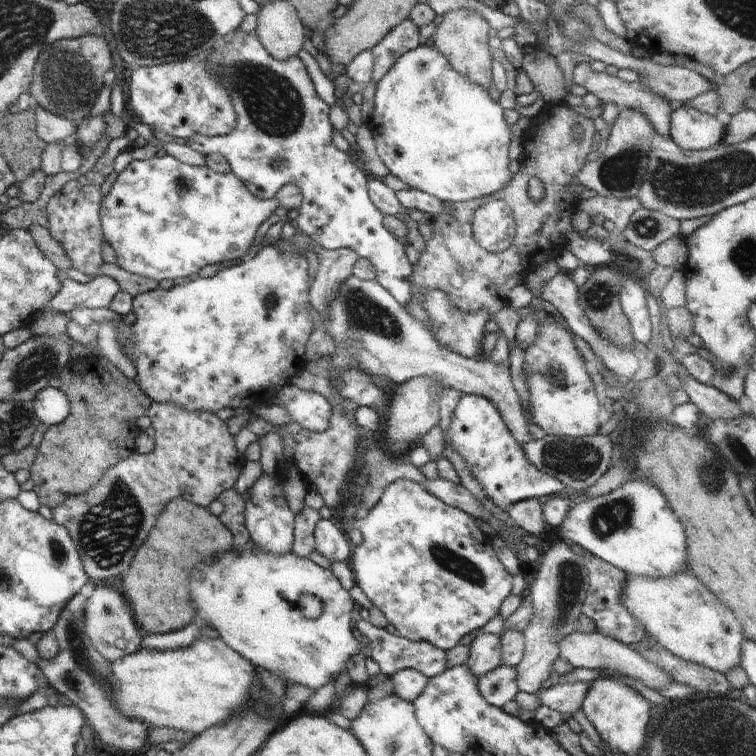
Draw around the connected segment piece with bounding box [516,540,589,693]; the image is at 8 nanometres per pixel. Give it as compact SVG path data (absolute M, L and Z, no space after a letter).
M559 540L545 552L538 565L536 579L527 587L526 593L534 604L534 616L524 632L524 654L516 665L518 690L535 693L550 676L554 661L558 658L558 642L578 629L578 616L589 587L588 570L582 555L574 553L571 544Z

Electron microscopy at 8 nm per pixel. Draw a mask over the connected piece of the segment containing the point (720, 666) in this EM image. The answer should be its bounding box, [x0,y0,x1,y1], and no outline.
[622,572,745,675]

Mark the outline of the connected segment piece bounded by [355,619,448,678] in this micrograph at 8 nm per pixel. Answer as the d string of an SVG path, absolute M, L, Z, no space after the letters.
M368 619L358 620L355 629L361 639L362 646L364 645L367 648L370 644L369 656L380 666L382 677L394 676L396 672L400 672L400 669L412 669L428 678L432 678L442 674L448 666L445 651L432 646L429 642L412 642L410 639L400 636L400 634L392 634L385 628L374 626Z

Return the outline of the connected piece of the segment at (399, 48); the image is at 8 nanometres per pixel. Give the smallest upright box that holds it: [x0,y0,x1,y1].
[372,18,422,80]

